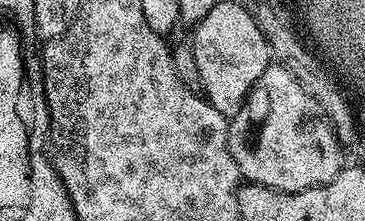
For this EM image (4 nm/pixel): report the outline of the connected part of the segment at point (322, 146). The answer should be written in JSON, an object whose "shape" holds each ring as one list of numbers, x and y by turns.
{"shape":[[278,65,261,73,245,105,241,105,241,113,230,120,227,148,246,182,274,191,297,193,313,189,313,181,325,177,323,165,335,165,339,171,345,166,344,148,327,115,311,94,305,93,293,73]]}

